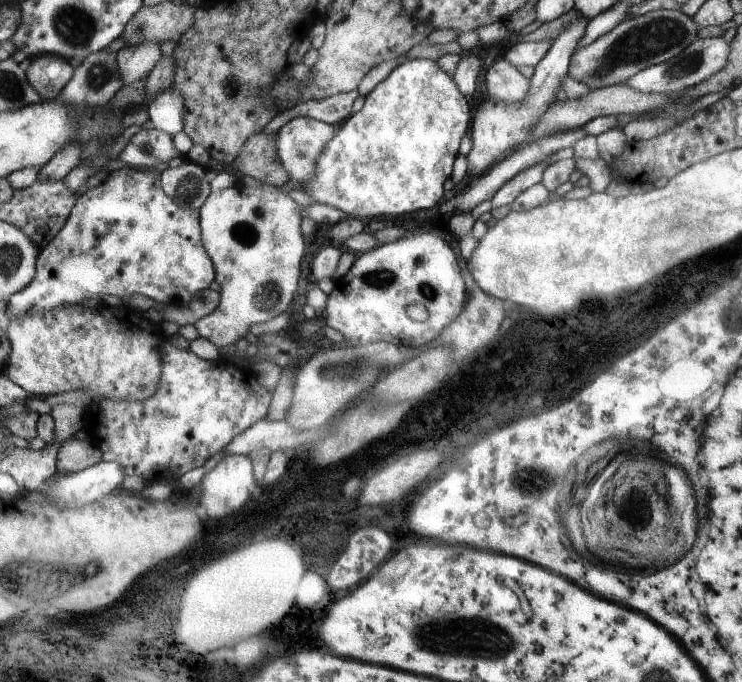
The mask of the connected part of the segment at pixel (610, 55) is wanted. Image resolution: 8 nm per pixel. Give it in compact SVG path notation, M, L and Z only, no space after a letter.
M654 9L640 16L623 19L612 30L595 38L588 46L573 52L568 65L569 78L589 87L589 91L625 82L641 70L676 57L696 40L696 22L679 10Z

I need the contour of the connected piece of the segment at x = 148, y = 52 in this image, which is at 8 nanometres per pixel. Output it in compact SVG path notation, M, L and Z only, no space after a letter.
M143 42L121 48L115 56L121 86L128 86L147 76L160 58L160 46L155 42Z

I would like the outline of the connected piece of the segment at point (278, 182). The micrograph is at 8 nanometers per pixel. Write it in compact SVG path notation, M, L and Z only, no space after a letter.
M275 126L249 137L233 164L243 176L250 176L265 185L285 188L289 180L289 172L281 166L277 156Z

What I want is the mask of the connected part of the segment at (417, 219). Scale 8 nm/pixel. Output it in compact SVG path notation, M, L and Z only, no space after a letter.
M456 185L452 190L445 190L445 198L440 198L436 204L427 210L417 210L408 212L407 214L399 214L399 216L377 216L370 220L381 221L385 226L397 226L403 229L403 237L407 235L421 234L445 234L445 242L449 242L449 246L453 246L453 250L457 250L457 258L460 258L458 243L465 236L455 236L449 230L449 218L453 218L455 214L471 214L469 212L459 212L457 204L463 196L464 188L459 189Z

